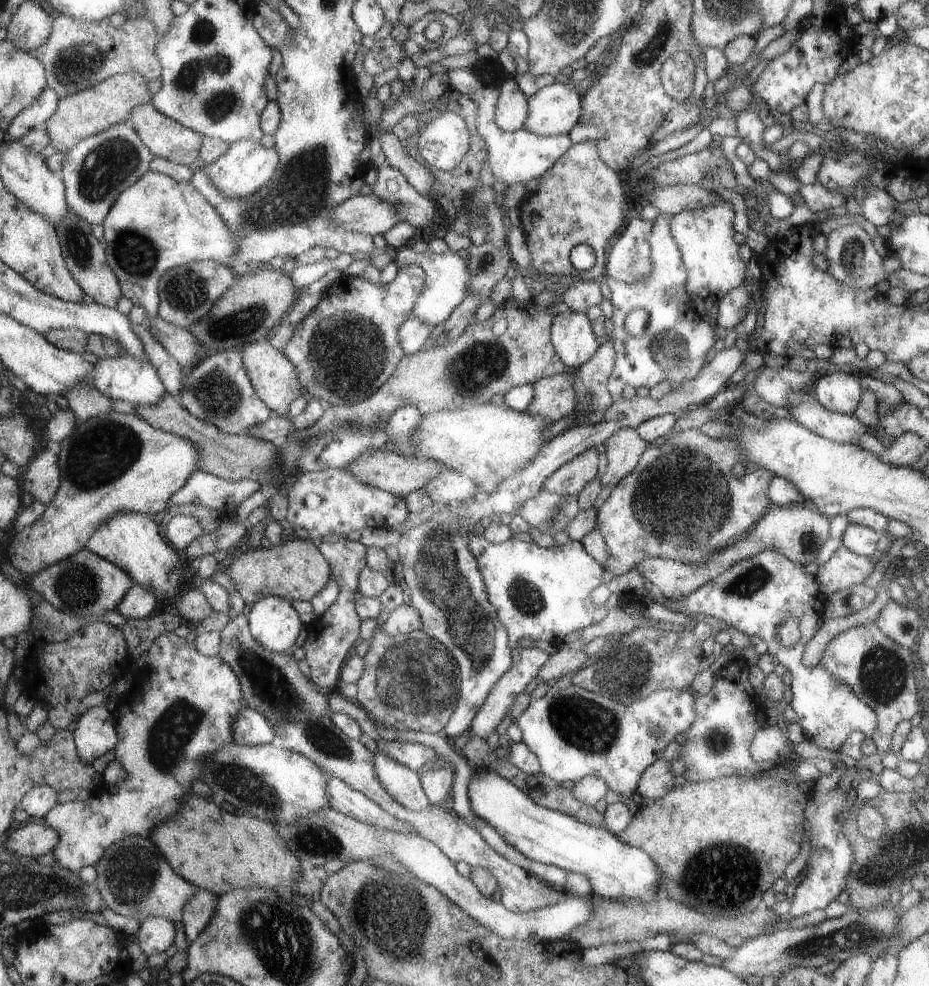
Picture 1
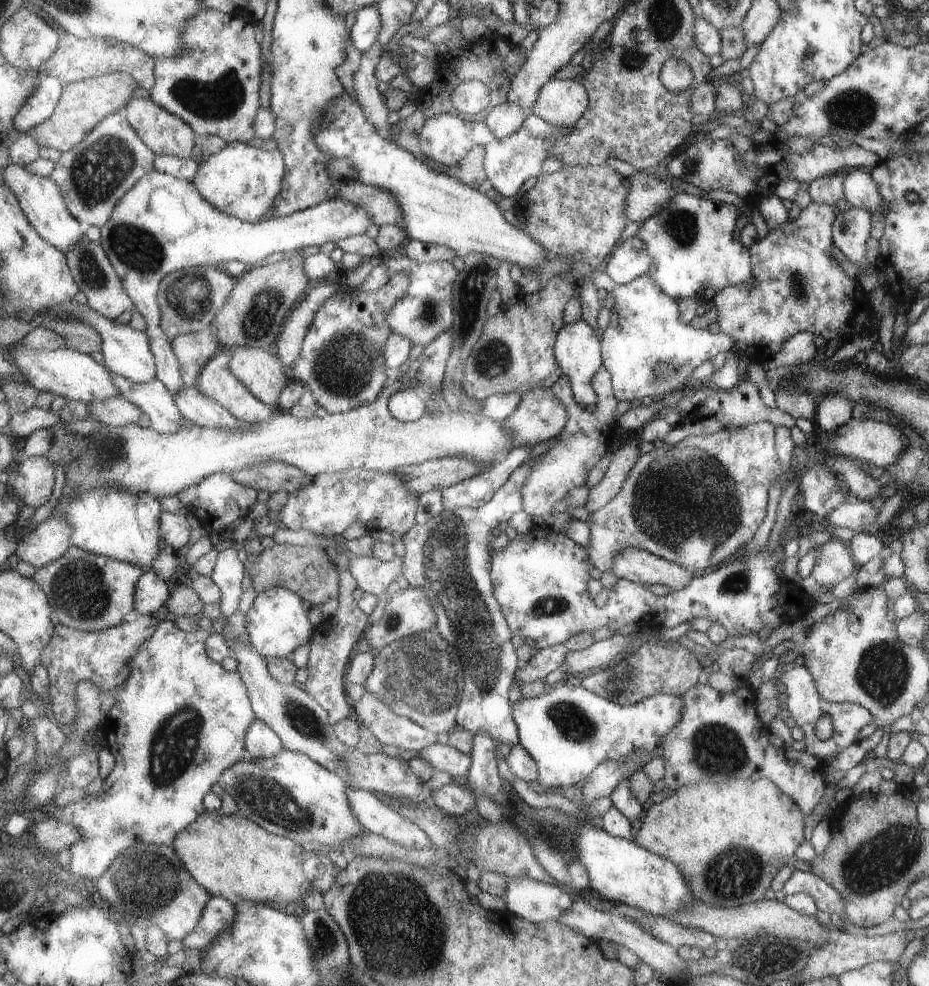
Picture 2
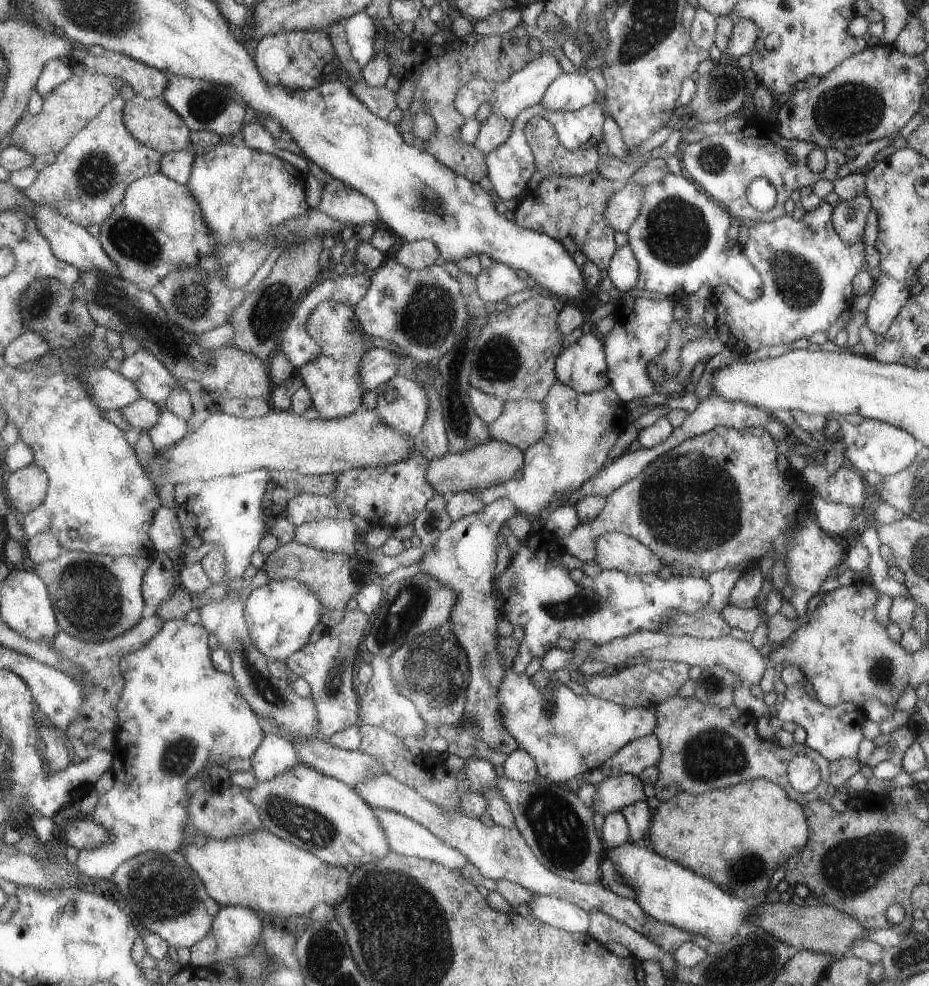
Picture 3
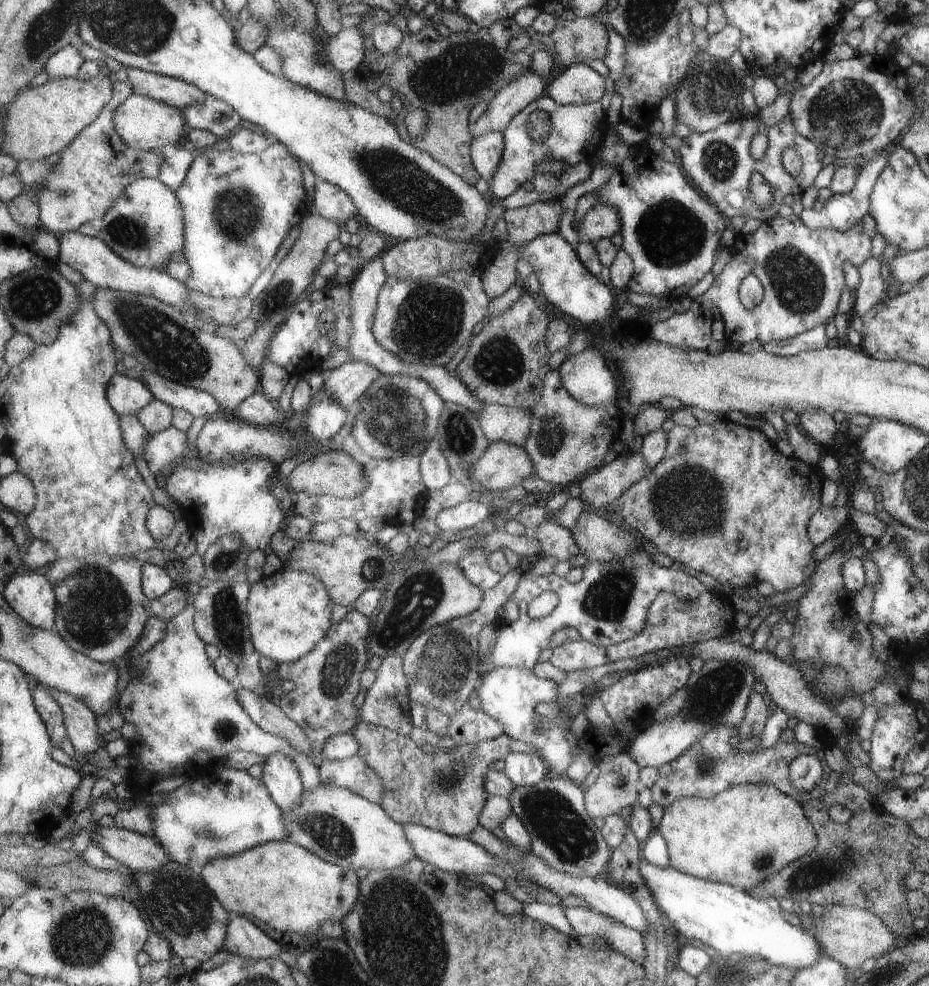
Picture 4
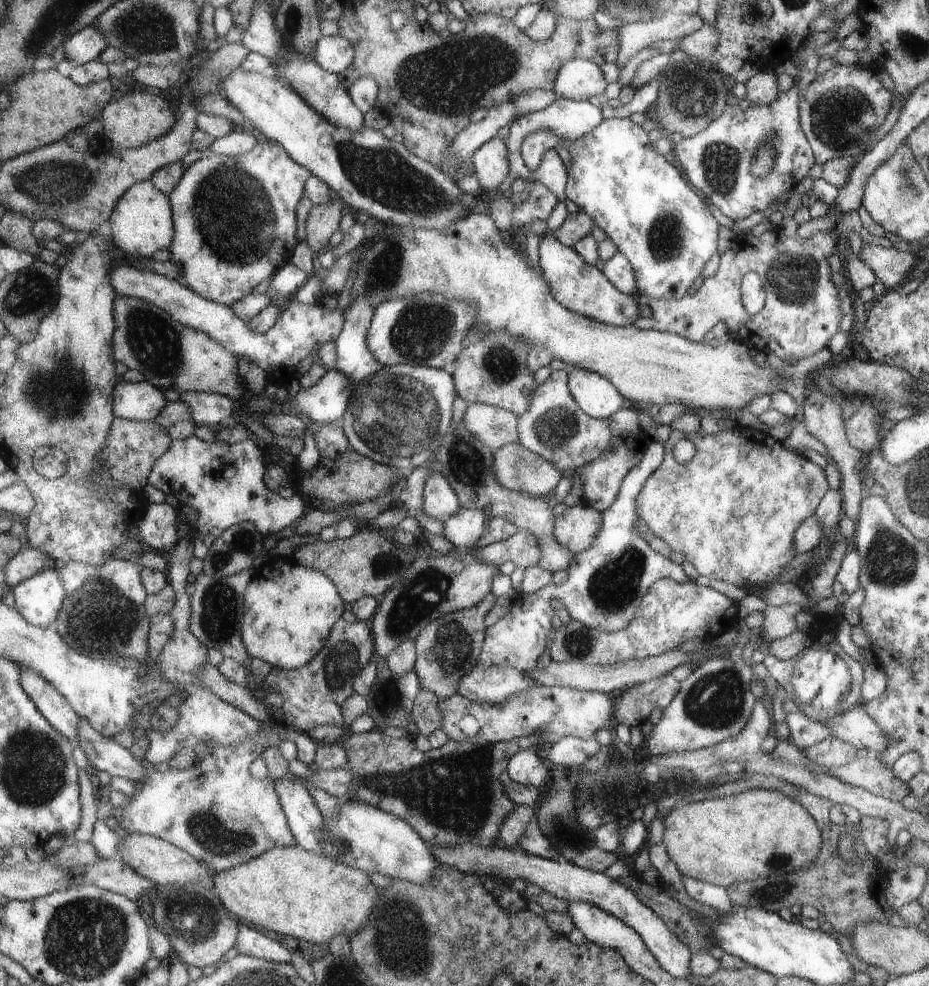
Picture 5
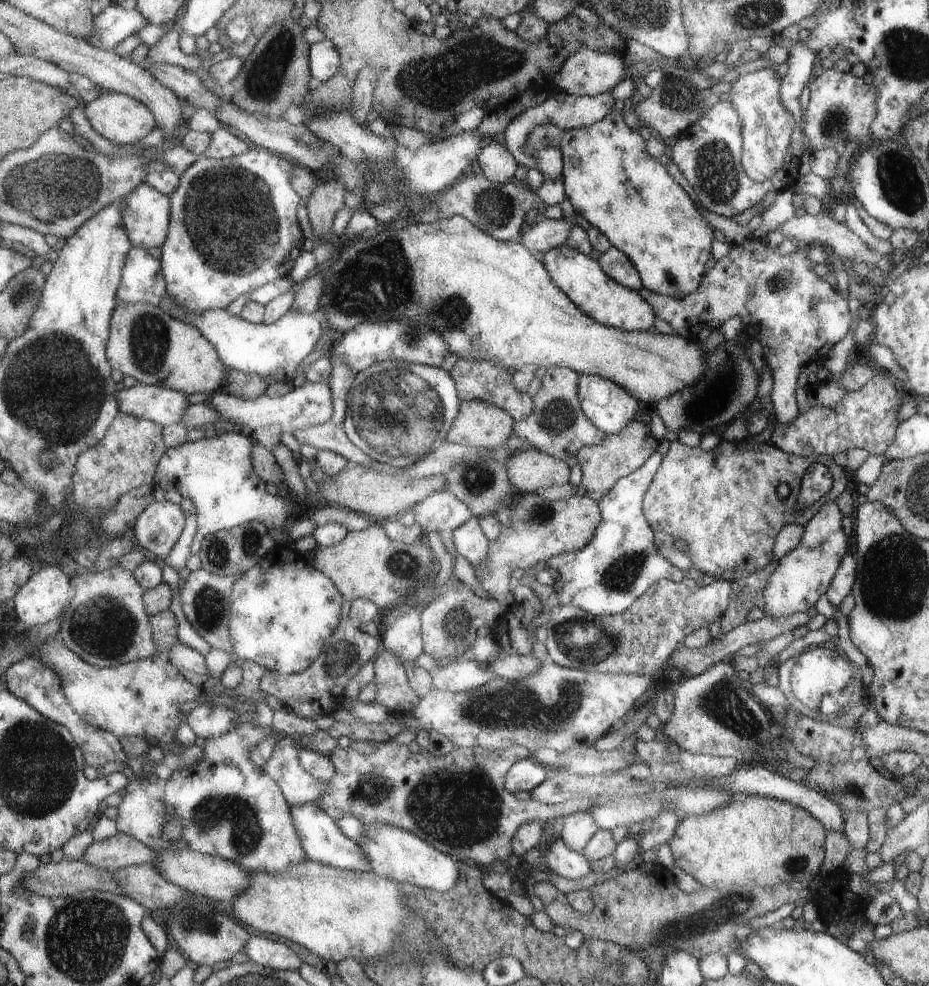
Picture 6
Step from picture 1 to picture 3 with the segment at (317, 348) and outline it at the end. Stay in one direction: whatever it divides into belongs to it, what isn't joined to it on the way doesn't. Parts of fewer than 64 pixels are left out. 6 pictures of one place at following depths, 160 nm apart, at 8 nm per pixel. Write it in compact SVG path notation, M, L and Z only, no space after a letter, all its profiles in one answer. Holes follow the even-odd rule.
M334 300L322 302L310 314L306 327L310 335L322 346L322 356L298 371L304 384L311 391L314 408L323 420L349 417L361 408L363 396L367 391L360 379L360 364L369 352L365 348L373 342L374 336L360 323L356 315L356 306Z

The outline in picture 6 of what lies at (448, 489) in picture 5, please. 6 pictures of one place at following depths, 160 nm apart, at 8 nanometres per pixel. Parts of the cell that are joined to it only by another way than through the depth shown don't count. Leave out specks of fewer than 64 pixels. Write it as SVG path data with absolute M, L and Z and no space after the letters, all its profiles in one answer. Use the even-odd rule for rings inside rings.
M446 488L430 494L425 501L418 502L409 511L416 514L417 523L424 528L425 533L431 530L449 530L453 533L458 526L474 516L467 504Z

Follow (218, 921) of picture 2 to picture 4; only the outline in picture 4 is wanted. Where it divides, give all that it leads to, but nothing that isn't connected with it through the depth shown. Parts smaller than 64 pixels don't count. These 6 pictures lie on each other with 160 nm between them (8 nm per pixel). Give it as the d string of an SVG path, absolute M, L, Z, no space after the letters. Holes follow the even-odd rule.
M234 916L231 919L224 950L231 957L245 956L251 959L278 958L281 952L281 944L269 938L259 926L243 916Z

